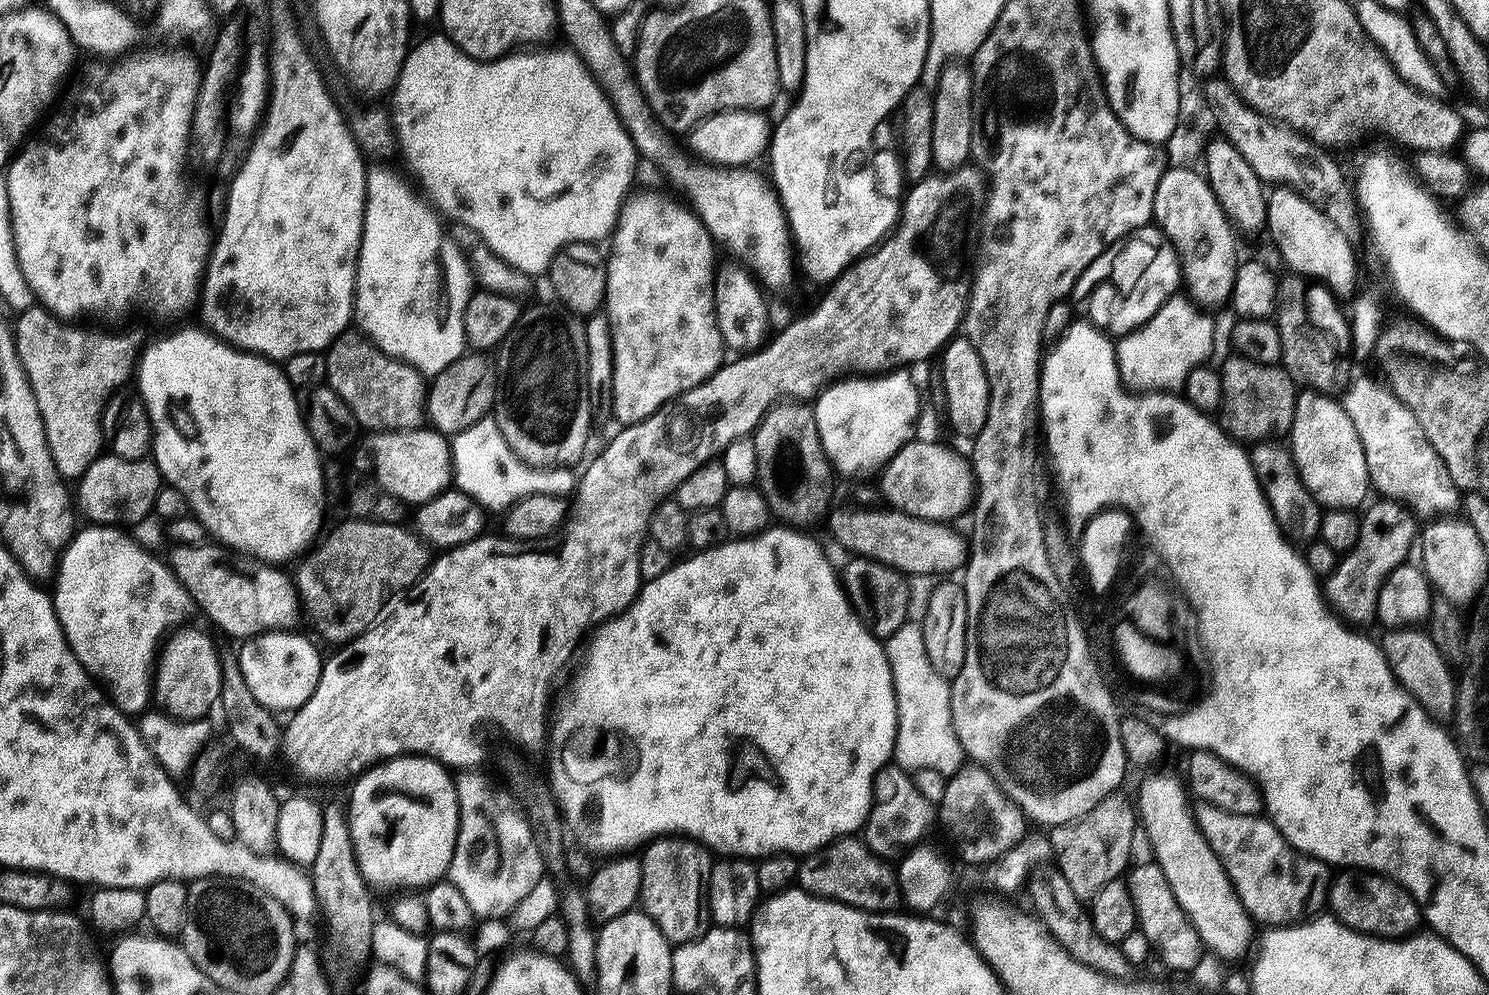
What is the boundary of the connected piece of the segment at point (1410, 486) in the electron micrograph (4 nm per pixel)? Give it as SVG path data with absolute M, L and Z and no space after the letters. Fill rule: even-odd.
M1360 376L1348 388L1348 393L1342 397L1342 405L1354 424L1358 437L1361 438L1362 448L1366 454L1366 466L1369 467L1369 478L1371 487L1380 491L1379 495L1394 501L1400 501L1409 506L1417 517L1438 518L1443 514L1452 512L1461 507L1462 492L1456 487L1456 483L1450 478L1446 470L1444 460L1434 450L1434 446L1423 433L1422 426L1418 424L1418 419L1409 410L1407 405L1392 392L1387 383L1379 384L1376 380L1371 380L1368 376Z

